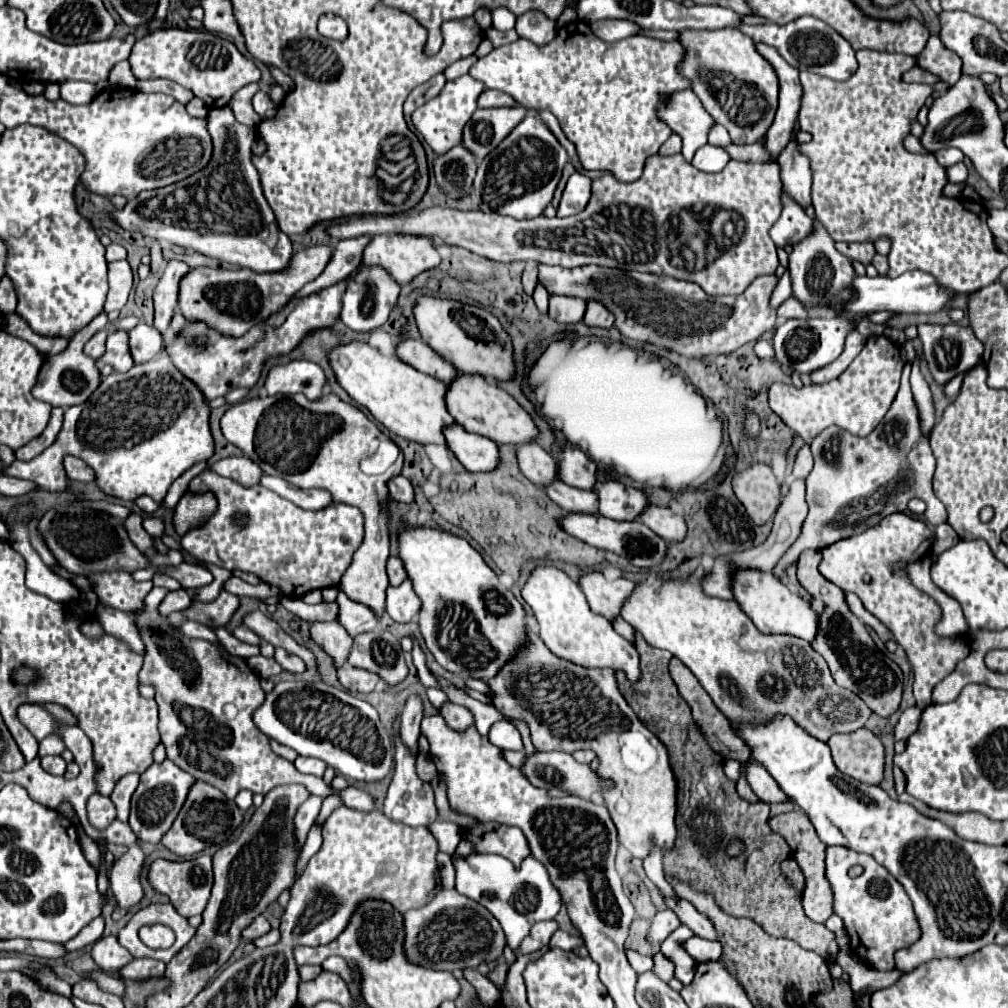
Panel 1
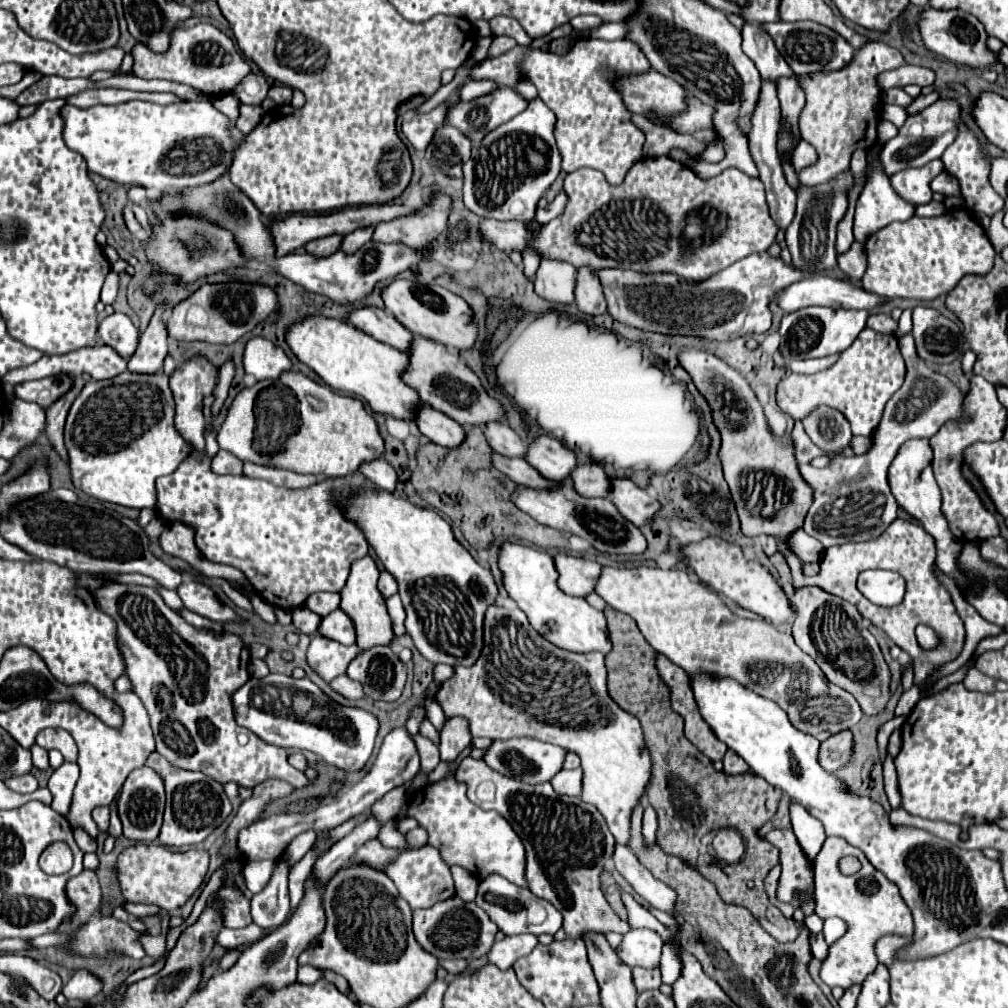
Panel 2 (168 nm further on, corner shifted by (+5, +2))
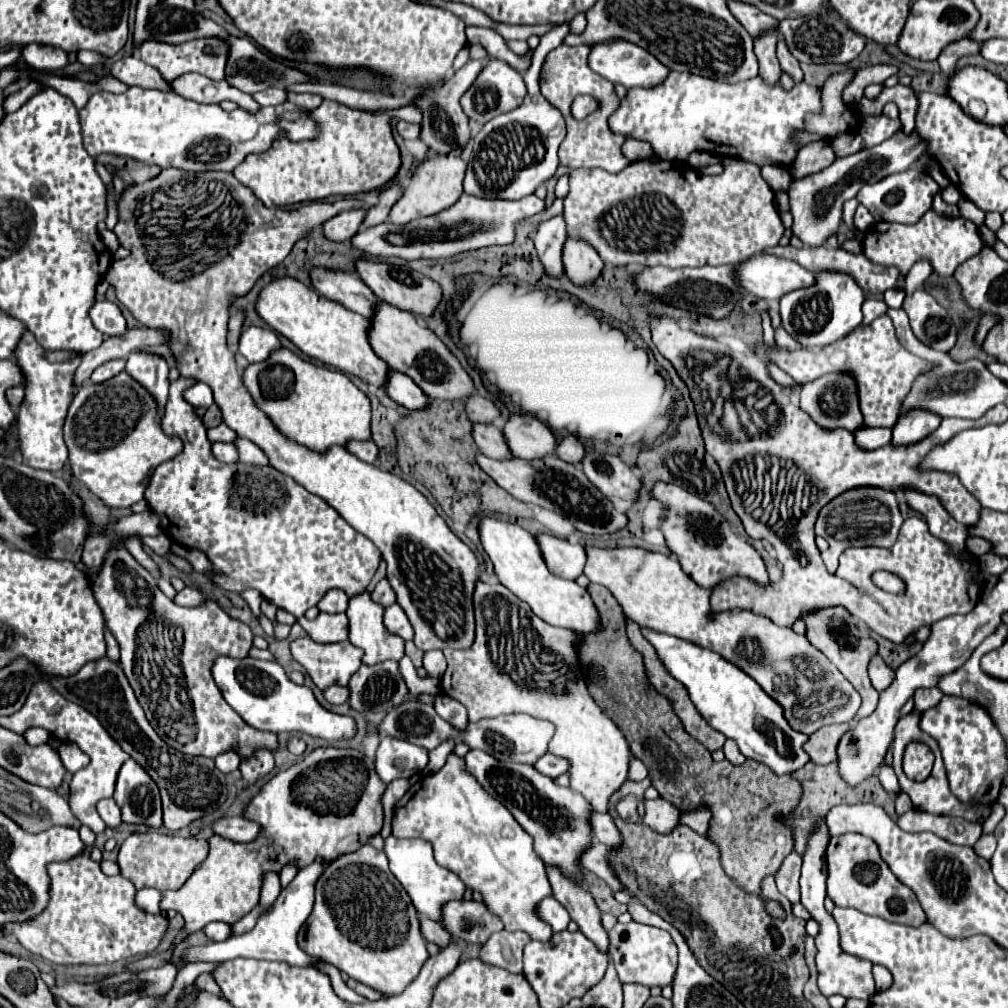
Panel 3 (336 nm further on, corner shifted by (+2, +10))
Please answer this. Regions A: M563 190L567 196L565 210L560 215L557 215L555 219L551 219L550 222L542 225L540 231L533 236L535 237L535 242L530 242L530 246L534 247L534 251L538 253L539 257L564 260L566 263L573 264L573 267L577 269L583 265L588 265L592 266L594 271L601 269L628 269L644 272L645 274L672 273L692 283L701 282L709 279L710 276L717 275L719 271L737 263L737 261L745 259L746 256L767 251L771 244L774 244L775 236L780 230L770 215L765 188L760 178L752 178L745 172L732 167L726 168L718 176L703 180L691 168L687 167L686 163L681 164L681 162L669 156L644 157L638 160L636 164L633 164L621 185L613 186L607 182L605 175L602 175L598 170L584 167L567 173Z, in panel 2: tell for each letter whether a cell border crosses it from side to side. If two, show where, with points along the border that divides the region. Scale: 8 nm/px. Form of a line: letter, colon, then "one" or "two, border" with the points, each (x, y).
A: one

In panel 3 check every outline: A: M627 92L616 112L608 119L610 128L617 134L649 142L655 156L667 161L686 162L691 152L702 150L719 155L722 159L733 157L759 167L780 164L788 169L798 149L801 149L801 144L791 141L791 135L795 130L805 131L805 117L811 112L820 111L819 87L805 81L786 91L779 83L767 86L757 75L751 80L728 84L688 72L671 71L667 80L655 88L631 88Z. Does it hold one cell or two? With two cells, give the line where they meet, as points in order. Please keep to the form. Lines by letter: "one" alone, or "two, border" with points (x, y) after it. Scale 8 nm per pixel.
A: one

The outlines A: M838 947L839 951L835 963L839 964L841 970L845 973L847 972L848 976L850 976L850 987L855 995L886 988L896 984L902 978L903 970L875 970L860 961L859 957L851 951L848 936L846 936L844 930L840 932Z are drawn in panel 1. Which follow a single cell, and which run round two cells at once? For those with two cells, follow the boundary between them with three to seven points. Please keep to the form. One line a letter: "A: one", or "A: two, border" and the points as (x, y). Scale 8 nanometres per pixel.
A: one

